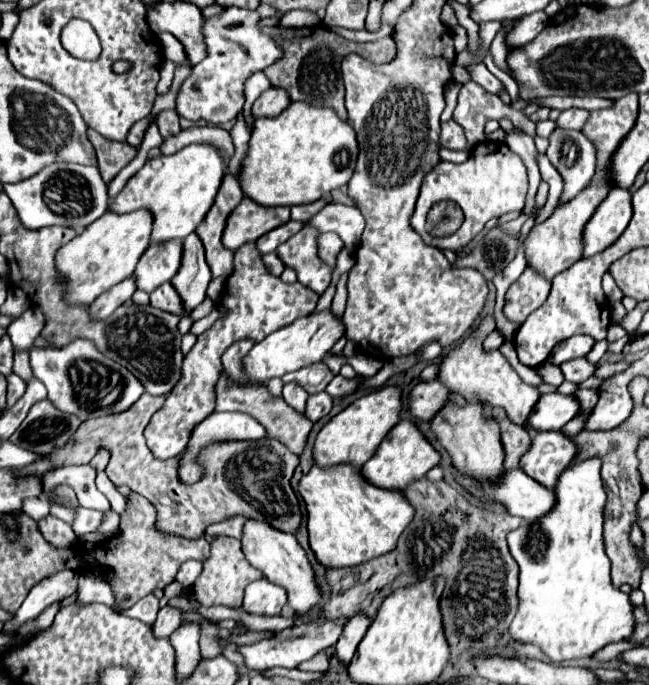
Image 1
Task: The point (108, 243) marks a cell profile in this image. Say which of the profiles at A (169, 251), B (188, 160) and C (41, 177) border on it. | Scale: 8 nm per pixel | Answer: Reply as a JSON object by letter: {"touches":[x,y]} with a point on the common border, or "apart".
{"A":{"touches":[140,257]},"B":{"touches":[136,210]},"C":{"touches":[94,221]}}

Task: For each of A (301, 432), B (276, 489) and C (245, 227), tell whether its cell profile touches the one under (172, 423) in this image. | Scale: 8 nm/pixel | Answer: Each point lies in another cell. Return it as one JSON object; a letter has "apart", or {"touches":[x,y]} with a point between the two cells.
{"A":{"touches":[215,392]},"B":{"touches":[145,437]},"C":{"touches":[244,243]}}

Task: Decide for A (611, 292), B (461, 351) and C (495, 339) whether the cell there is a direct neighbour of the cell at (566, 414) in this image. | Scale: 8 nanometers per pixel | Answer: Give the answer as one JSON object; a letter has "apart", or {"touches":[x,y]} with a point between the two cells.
{"A":"apart","B":{"touches":[530,414]},"C":"apart"}

